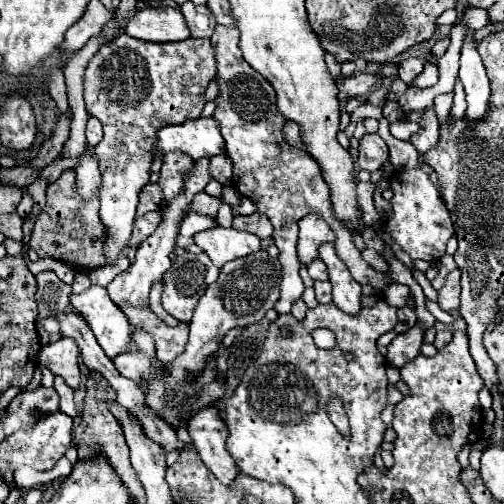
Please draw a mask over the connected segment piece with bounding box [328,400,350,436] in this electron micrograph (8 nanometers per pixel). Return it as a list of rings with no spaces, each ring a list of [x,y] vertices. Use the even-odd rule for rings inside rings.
[[[332,400],[328,404],[328,414],[330,414],[330,420],[334,422],[334,426],[340,430],[340,434],[350,434],[348,432],[348,418],[346,418],[346,412],[344,412],[344,406],[340,400]]]

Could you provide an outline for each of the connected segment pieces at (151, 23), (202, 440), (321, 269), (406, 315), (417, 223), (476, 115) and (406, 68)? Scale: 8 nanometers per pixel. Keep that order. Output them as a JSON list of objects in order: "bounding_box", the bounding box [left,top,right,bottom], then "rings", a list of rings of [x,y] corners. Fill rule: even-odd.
[{"bounding_box":[126,8,190,42],"rings":[[[146,8],[126,24],[126,34],[148,42],[178,42],[190,38],[186,20],[178,8]]]},{"bounding_box":[188,408,238,486],"rings":[[[202,408],[198,410],[192,420],[188,422],[188,434],[192,438],[192,446],[196,448],[198,456],[206,464],[206,468],[226,486],[234,482],[238,476],[238,466],[230,452],[226,450],[228,428],[220,418],[216,408]]]},{"bounding_box":[308,260,328,280],"rings":[[[314,260],[308,266],[308,274],[312,280],[328,280],[328,272],[326,272],[326,264],[322,260]]]},{"bounding_box":[394,306,416,332],"rings":[[[404,306],[404,308],[398,310],[398,322],[396,322],[394,330],[396,332],[404,332],[404,330],[408,330],[410,324],[416,324],[416,312],[412,308]]]},{"bounding_box":[388,170,454,262],"rings":[[[404,170],[394,174],[394,182],[390,188],[394,190],[392,198],[392,210],[394,216],[388,220],[388,228],[392,232],[392,238],[402,246],[402,250],[412,260],[426,260],[426,262],[438,262],[444,254],[440,254],[440,246],[448,242],[448,238],[454,234],[452,218],[440,198],[440,192],[424,174],[422,170]]]},{"bounding_box":[460,30,490,120],"rings":[[[474,30],[464,32],[464,46],[460,56],[460,80],[466,88],[466,118],[468,120],[482,120],[488,112],[490,100],[490,82],[482,64],[482,58],[476,50]]]},{"bounding_box":[398,56,426,86],"rings":[[[416,56],[406,58],[406,60],[400,62],[400,66],[398,66],[398,78],[400,78],[406,86],[412,86],[412,82],[416,80],[416,76],[422,72],[424,64],[426,64],[424,58],[416,58]]]}]

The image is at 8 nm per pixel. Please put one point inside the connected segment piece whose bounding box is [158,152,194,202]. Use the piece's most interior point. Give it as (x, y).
(175, 166)

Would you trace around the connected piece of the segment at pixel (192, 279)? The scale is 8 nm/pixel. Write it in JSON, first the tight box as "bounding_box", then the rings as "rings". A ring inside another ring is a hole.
{"bounding_box":[162,254,220,322],"rings":[[[182,254],[164,274],[164,294],[162,304],[166,312],[170,312],[176,320],[190,322],[192,312],[198,302],[198,294],[218,278],[220,270],[210,262],[210,258],[202,254]]]}

